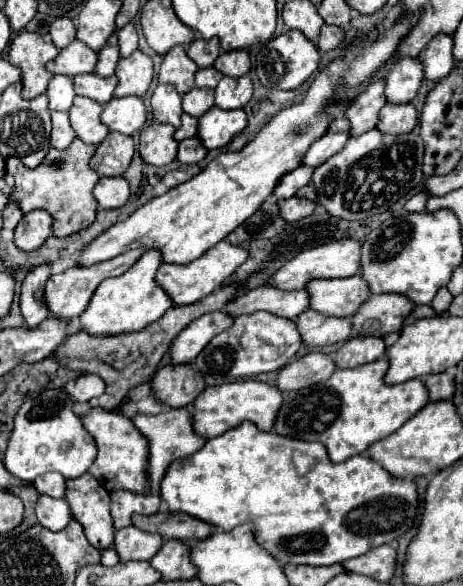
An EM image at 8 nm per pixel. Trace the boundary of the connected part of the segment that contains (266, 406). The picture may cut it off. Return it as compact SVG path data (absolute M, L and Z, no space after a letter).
M241 380L241 382L211 386L211 388L205 388L193 404L193 426L195 426L195 432L201 436L205 434L203 434L203 424L199 422L207 422L207 424L213 422L211 436L219 436L229 428L239 426L245 420L251 420L261 430L271 430L271 424L275 424L275 412L279 412L279 404L283 404L283 392L277 386L271 386L265 382Z

